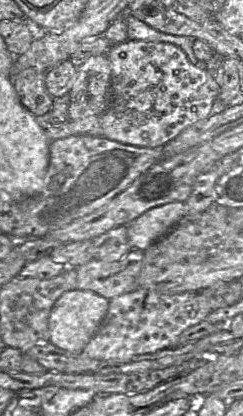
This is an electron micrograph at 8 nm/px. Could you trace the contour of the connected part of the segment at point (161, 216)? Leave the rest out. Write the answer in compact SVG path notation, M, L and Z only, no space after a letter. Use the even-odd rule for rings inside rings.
M172 202L146 211L127 224L132 249L145 251L185 216L186 205L182 202Z

